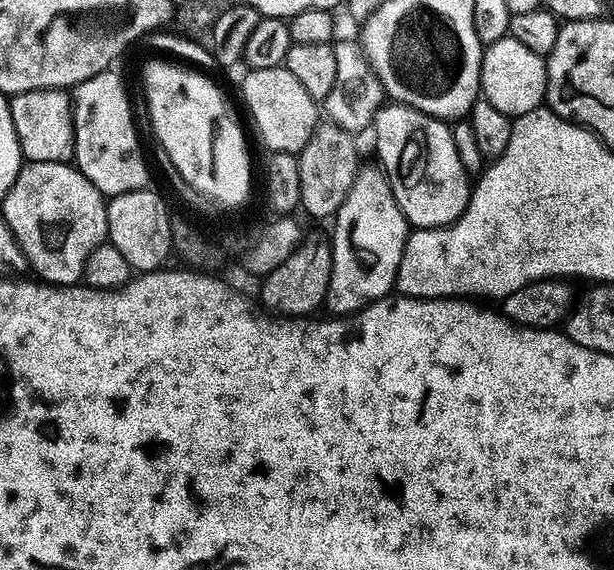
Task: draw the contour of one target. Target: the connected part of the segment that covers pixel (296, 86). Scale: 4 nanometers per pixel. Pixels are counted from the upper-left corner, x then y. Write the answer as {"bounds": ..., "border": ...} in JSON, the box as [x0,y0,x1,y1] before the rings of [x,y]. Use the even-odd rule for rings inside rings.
{"bounds":[242,65,319,156],"border":[[[285,65],[259,70],[247,69],[245,73],[242,98],[250,109],[250,118],[254,121],[263,144],[267,146],[267,151],[295,156],[301,154],[304,144],[308,144],[312,132],[318,127],[319,103],[312,96],[308,96],[300,80],[296,80],[296,76],[292,76],[292,72],[288,72]]]}

